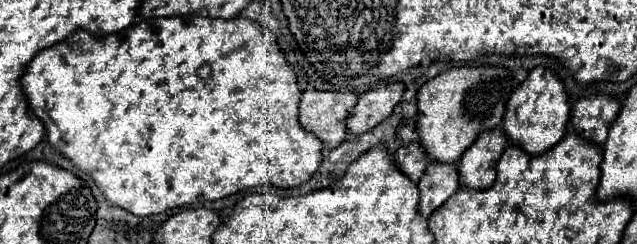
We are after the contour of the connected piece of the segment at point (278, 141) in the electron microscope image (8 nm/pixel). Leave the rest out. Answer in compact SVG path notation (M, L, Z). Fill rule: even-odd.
M172 16L172 18L154 18L154 20L142 20L138 24L128 26L122 32L108 34L104 38L92 38L88 32L78 30L72 34L72 38L66 38L66 42L60 42L46 48L36 54L34 62L26 66L24 76L20 76L22 94L26 94L30 112L42 120L46 126L46 138L48 142L72 160L72 164L88 174L100 192L104 194L106 202L114 208L128 210L136 216L150 216L160 214L168 208L196 204L196 202L212 202L226 198L230 194L236 194L240 190L255 189L256 186L276 186L276 188L296 188L302 182L310 180L310 176L318 170L322 162L322 142L308 134L306 130L300 130L298 124L298 102L300 102L300 88L296 82L294 68L286 62L280 46L276 40L266 34L258 22L234 18L234 20L210 20L200 16ZM144 186L152 186L156 190L156 198L152 194L144 194Z

